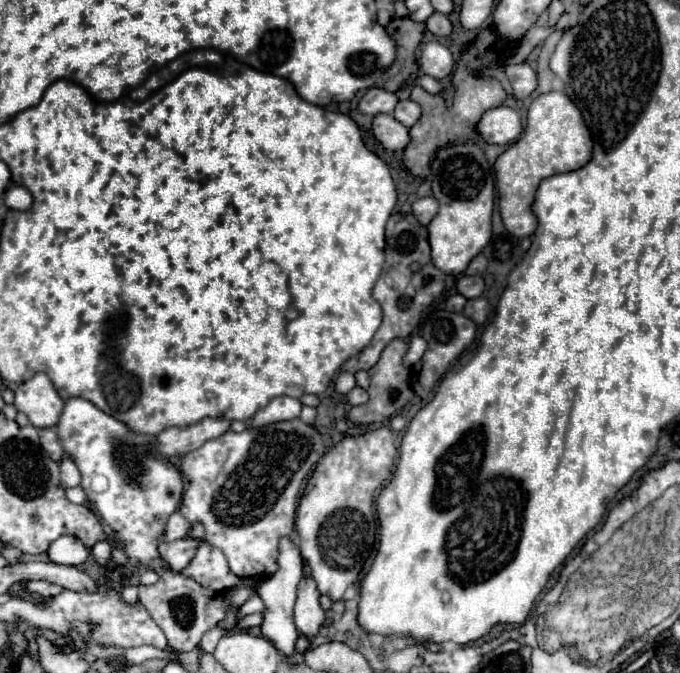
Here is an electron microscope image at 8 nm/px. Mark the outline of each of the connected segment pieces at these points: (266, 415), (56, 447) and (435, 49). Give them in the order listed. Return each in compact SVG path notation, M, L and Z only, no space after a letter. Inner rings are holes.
M276 397L272 399L264 409L260 409L256 415L254 415L254 425L252 427L262 427L262 425L268 425L268 423L274 423L274 421L288 421L288 419L294 419L300 415L300 409L302 409L302 403L294 397Z
M46 427L46 429L40 429L38 433L40 433L40 445L42 445L42 449L50 457L54 457L54 461L60 461L64 457L64 447L62 447L58 435L56 435L56 429L54 427Z
M430 41L430 43L422 45L422 53L420 53L418 63L420 63L422 73L426 73L426 75L430 75L434 79L444 79L454 69L452 53L444 45L440 45L436 41Z

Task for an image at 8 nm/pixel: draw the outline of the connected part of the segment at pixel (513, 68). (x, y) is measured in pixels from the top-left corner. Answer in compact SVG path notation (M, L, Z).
M526 61L516 65L506 65L504 69L506 69L506 77L512 83L516 99L526 99L538 87L538 75Z

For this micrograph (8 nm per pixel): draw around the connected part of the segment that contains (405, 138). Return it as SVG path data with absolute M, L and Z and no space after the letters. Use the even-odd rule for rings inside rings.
M382 113L374 117L372 131L376 139L390 151L402 151L410 143L410 135L408 135L410 129L404 127L400 121L396 121L394 115L390 113Z

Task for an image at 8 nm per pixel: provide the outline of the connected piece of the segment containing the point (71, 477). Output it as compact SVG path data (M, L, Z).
M64 457L64 459L60 461L60 485L62 485L64 489L80 485L80 471L78 471L76 463L74 463L70 457Z

